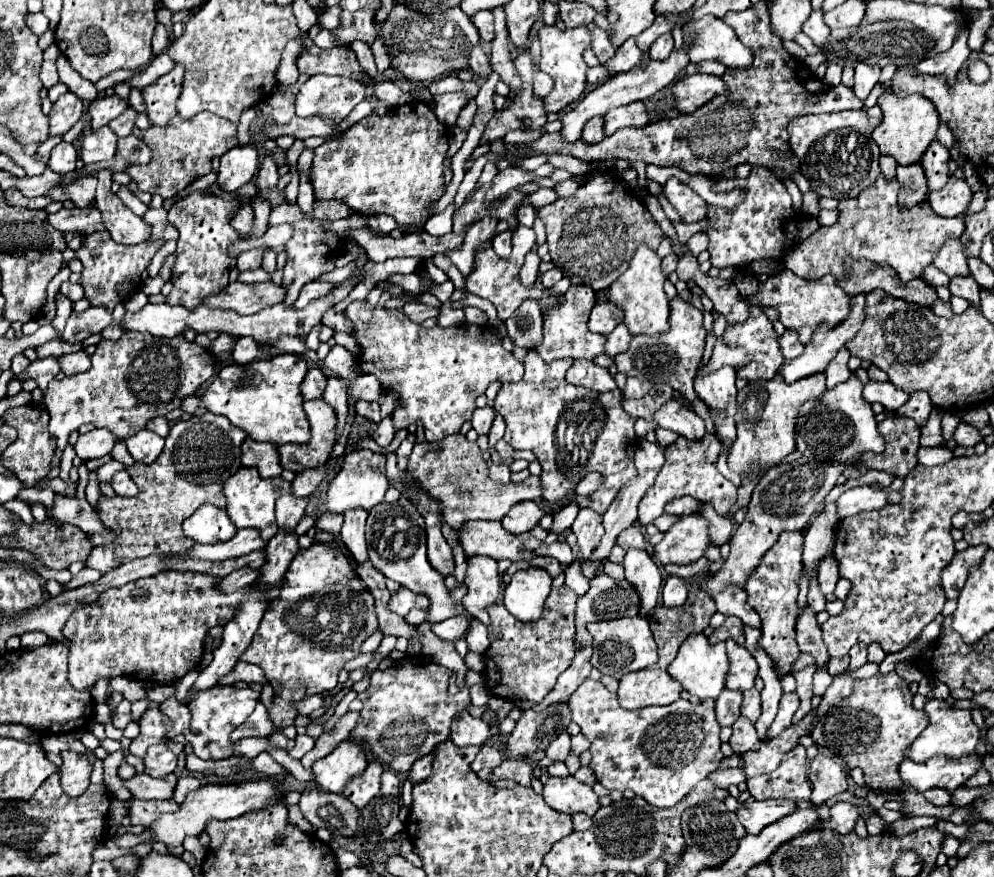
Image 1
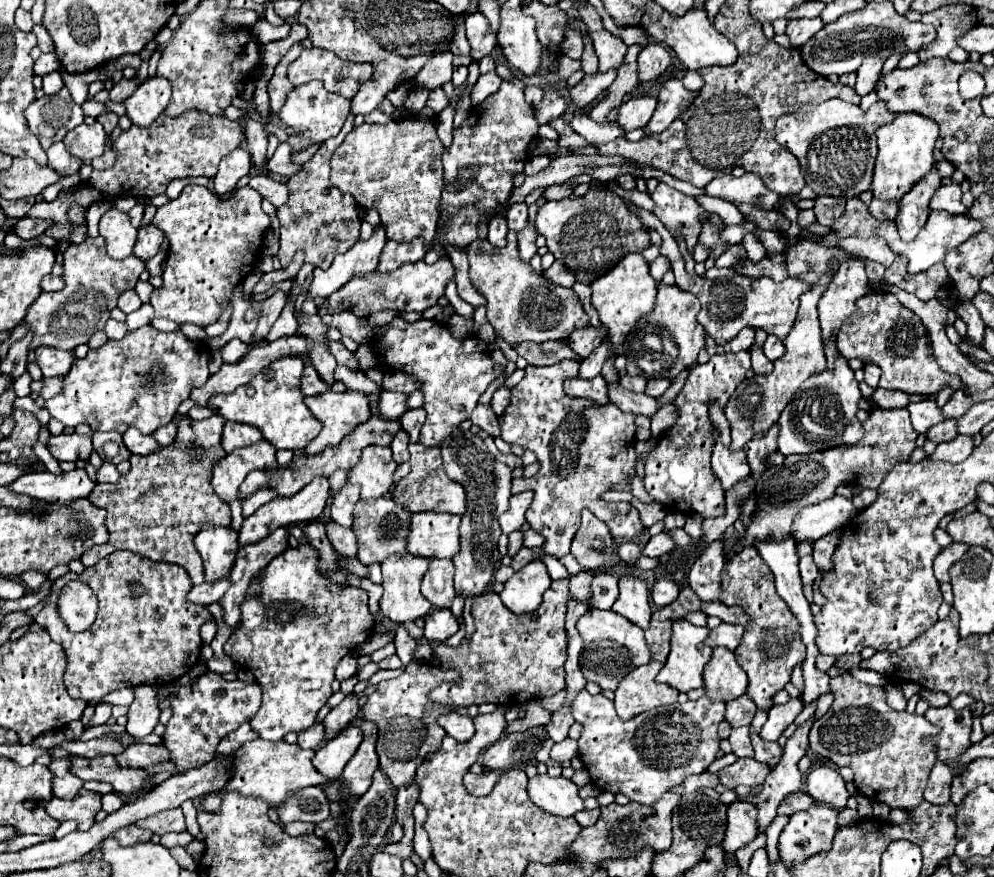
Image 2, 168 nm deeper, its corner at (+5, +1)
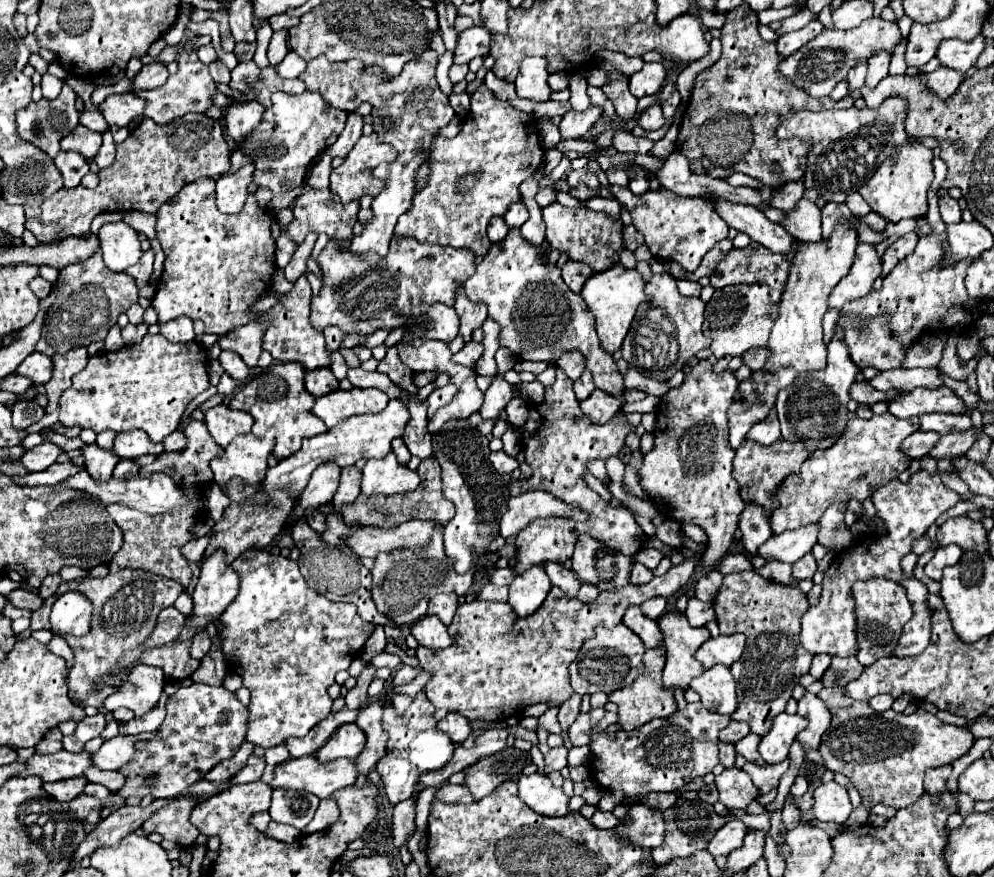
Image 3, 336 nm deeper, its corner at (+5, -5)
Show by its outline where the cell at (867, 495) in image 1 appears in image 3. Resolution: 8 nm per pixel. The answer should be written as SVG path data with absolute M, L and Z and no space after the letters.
M810 523L792 531L784 531L780 535L772 535L764 547L760 547L760 557L772 561L794 563L802 555L806 555L818 541L818 523Z

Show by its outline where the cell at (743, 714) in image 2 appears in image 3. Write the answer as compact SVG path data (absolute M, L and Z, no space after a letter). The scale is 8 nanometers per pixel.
M730 721L730 725L726 727L726 729L722 729L720 731L720 741L724 741L724 743L738 743L740 739L744 739L744 735L748 735L750 733L750 727L748 727L748 723L742 723L742 721Z

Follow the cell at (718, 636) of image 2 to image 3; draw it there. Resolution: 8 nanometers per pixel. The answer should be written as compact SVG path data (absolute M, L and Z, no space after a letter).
M720 635L716 639L708 639L698 651L696 651L696 659L702 663L704 669L714 667L718 663L730 667L734 661L740 659L742 649L744 649L744 635Z

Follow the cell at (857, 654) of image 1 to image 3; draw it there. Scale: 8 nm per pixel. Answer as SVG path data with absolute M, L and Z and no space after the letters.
M832 657L832 663L820 681L824 687L846 687L852 679L858 679L862 671L864 667L856 657Z

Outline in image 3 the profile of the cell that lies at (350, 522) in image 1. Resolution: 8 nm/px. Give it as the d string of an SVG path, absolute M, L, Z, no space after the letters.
M356 465L342 469L342 477L340 477L340 487L332 499L334 509L340 511L342 505L352 503L356 497L360 495L360 469Z

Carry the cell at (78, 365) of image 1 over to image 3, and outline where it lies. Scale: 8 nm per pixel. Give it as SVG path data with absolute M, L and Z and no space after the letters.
M32 353L28 355L20 367L16 369L18 375L24 375L28 379L32 379L32 383L38 383L38 385L44 385L50 381L52 377L52 359L46 357L44 353Z

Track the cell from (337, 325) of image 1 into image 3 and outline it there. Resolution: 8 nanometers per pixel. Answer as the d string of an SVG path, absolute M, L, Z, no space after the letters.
M328 327L328 331L324 331L324 339L326 339L326 349L330 353L334 353L340 345L340 341L344 339L344 333L338 327Z

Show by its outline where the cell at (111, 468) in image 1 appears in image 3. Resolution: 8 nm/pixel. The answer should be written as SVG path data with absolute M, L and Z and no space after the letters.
M122 459L116 467L114 467L114 477L122 477L122 479L126 479L126 477L132 477L132 475L136 475L140 471L140 465L136 463L136 461L130 461L130 459Z

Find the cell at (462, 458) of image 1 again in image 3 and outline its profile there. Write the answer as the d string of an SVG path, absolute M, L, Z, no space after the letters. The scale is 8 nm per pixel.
M434 457L424 459L418 467L418 475L422 479L420 487L414 491L406 493L396 493L396 495L358 495L356 503L350 503L344 507L340 517L344 523L364 523L364 527L398 527L400 523L418 519L418 521L440 521L448 523L454 517L454 505L444 499L442 495L442 477L440 477L440 465L436 463Z

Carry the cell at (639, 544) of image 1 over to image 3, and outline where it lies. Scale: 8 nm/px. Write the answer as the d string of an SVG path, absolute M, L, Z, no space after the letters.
M634 563L632 575L630 575L630 583L632 583L632 585L644 585L644 583L648 583L648 581L652 581L652 579L654 579L654 575L652 575L650 569L642 567L640 563Z

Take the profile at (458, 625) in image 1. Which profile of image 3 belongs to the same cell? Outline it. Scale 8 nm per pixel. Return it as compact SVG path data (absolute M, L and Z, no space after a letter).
M424 615L412 625L412 637L428 649L444 649L450 647L452 639L448 635L448 627L436 619L436 615Z

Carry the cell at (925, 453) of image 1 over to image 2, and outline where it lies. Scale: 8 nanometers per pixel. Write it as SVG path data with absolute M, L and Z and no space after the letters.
M958 435L956 441L940 443L934 453L926 455L926 459L938 459L938 461L948 461L948 463L958 463L958 461L964 461L972 453L972 449L974 449L972 437Z

